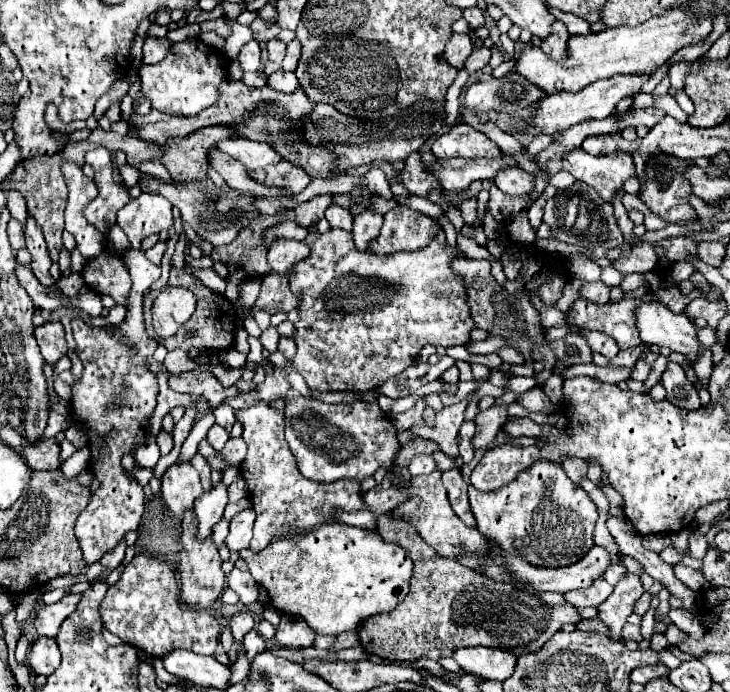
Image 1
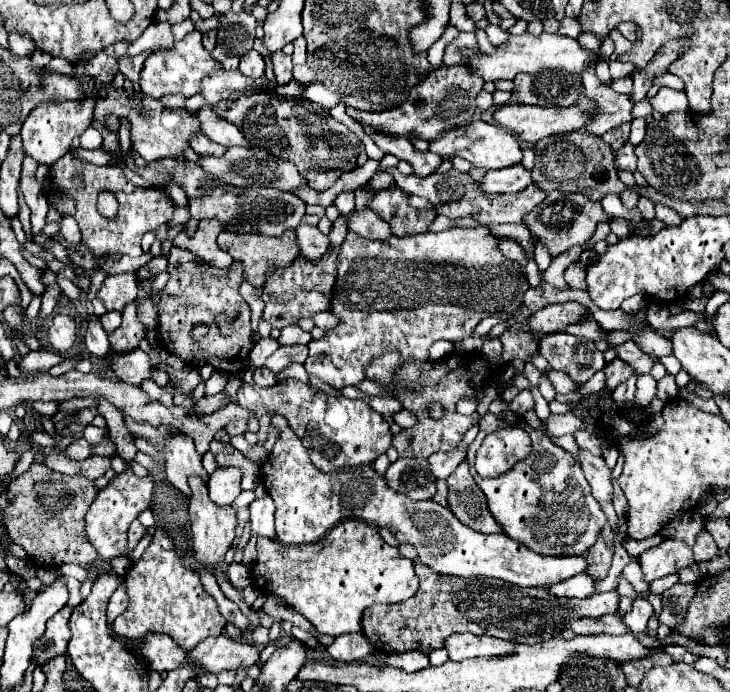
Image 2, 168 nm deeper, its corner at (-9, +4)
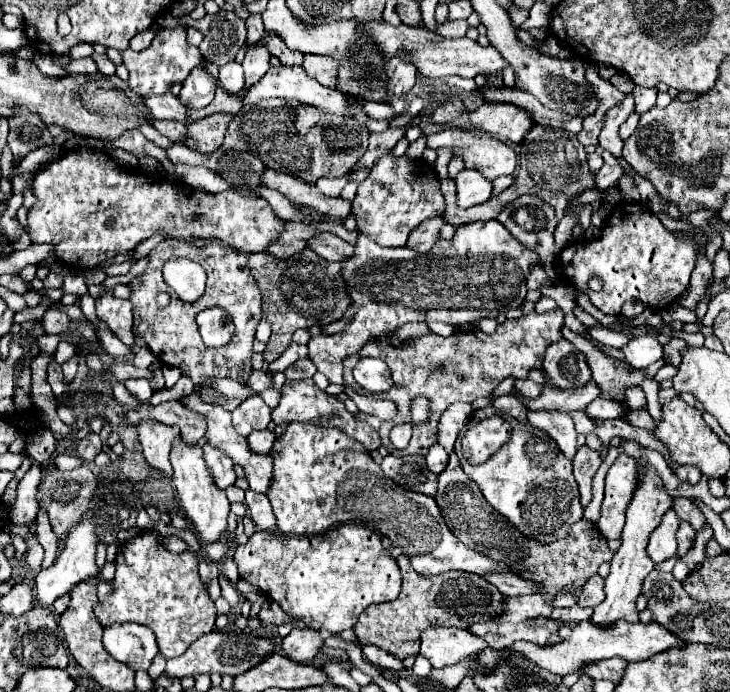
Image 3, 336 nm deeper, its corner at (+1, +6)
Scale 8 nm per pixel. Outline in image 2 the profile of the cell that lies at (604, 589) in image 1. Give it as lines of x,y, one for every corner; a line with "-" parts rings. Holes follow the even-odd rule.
587,573
583,575
575,575
571,579
565,579
563,583
555,583
555,587
549,587
551,595
557,597
577,597
577,599
587,599
595,593
595,585
599,581

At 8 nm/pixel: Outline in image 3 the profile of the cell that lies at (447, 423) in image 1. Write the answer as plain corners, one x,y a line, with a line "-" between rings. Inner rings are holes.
343,387
343,393
355,401
357,409
361,413
367,413
367,415
373,415
373,417
379,417
379,419
391,419
395,417
395,407
391,405
391,401
385,401
385,399
375,399
375,397
365,397
365,395
359,395
355,389
351,387

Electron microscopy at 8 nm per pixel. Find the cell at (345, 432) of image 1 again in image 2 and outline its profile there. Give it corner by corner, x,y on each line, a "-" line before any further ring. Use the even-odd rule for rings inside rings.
285,379
267,389
243,383
239,391
239,403
255,411
255,417
261,417
265,413
285,415
289,427
309,451
311,463
323,473
333,473
343,467
369,465
391,447
393,435
389,431
389,423
381,413
373,411
367,403
361,401
315,391
315,387
307,387
297,379

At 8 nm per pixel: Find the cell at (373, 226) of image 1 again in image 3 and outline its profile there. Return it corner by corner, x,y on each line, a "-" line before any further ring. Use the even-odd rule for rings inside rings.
383,153
371,167
367,179
359,183
353,199
353,215
357,228
381,247
399,247
407,243
409,233
427,219
445,211
445,199
435,169
425,159
395,157

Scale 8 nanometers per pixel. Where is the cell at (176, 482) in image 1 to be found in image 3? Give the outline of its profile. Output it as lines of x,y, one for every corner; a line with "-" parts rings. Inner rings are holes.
145,419
137,425
137,433
139,433
139,441
143,445
143,453
145,459
151,467
163,471
167,477
171,477
173,469
169,463
169,453
171,453
171,445
173,439
177,439
179,429
175,425
165,425
153,419

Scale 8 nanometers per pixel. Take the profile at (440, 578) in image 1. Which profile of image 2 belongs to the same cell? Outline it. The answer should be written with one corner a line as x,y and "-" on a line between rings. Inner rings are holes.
411,543
398,546
403,557
413,560
415,573
419,577
419,591
415,597
395,603
395,605
375,605
363,613
363,633
369,643
379,653
403,653
409,649
419,649
431,653
441,647
443,641
453,633
473,633
473,635
491,635
499,639
507,639
511,643
537,645
557,637
573,619
581,617
601,617
617,611
619,593
599,593
591,599
565,599
551,597
545,589
527,589
515,587
513,583
503,583
499,579
485,577
455,577
455,575
439,575
427,565
421,563
415,547
-
491,605
501,605
497,617
491,617

